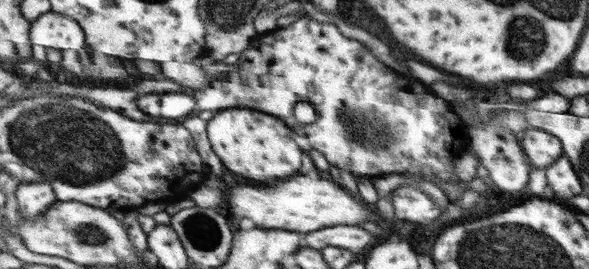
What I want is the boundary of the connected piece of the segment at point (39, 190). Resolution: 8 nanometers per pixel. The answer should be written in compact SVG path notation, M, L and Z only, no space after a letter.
M49 182L20 183L16 192L23 217L34 219L58 201L54 186Z

